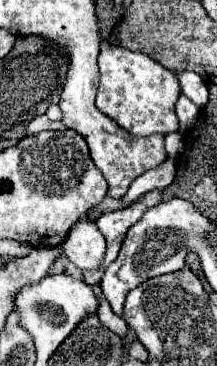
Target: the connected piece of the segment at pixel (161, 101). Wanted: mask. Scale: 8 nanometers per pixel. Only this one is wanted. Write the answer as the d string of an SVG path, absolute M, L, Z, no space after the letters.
M101 45L99 53L99 93L97 93L97 107L107 117L117 121L123 129L133 135L153 135L153 133L173 133L177 131L177 115L173 111L175 101L181 93L177 77L165 69L161 63L153 61L145 53L135 53L123 47L109 47Z

